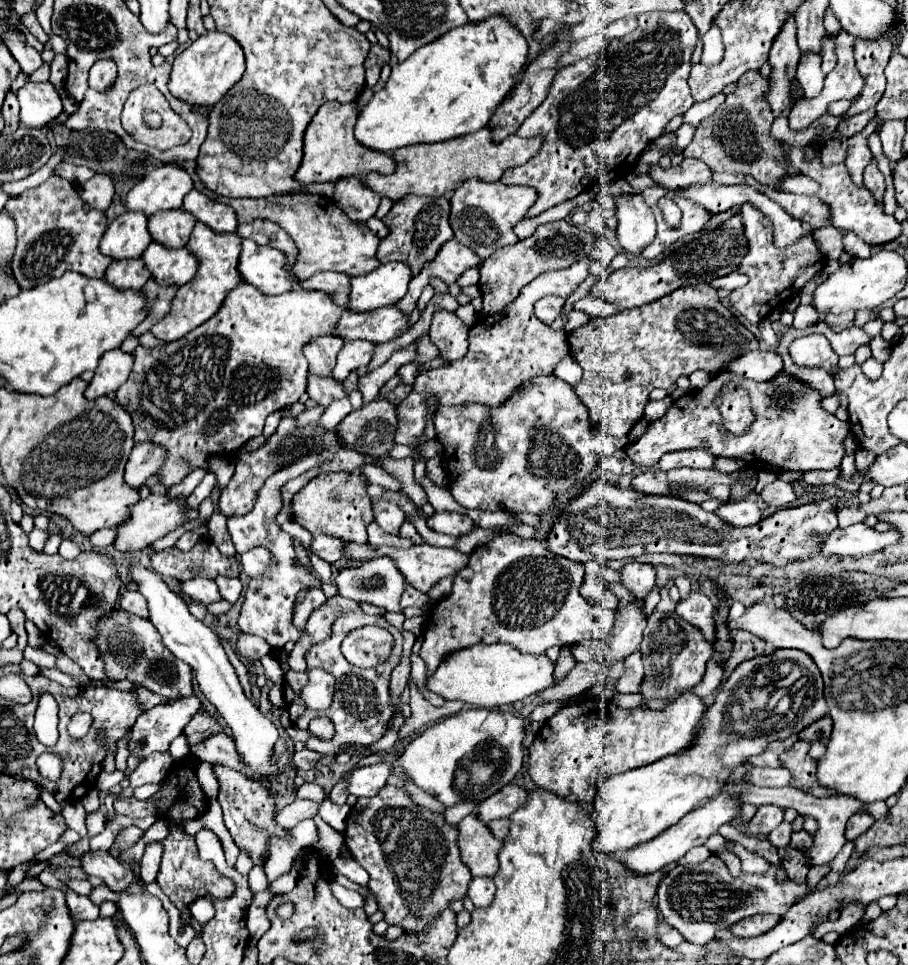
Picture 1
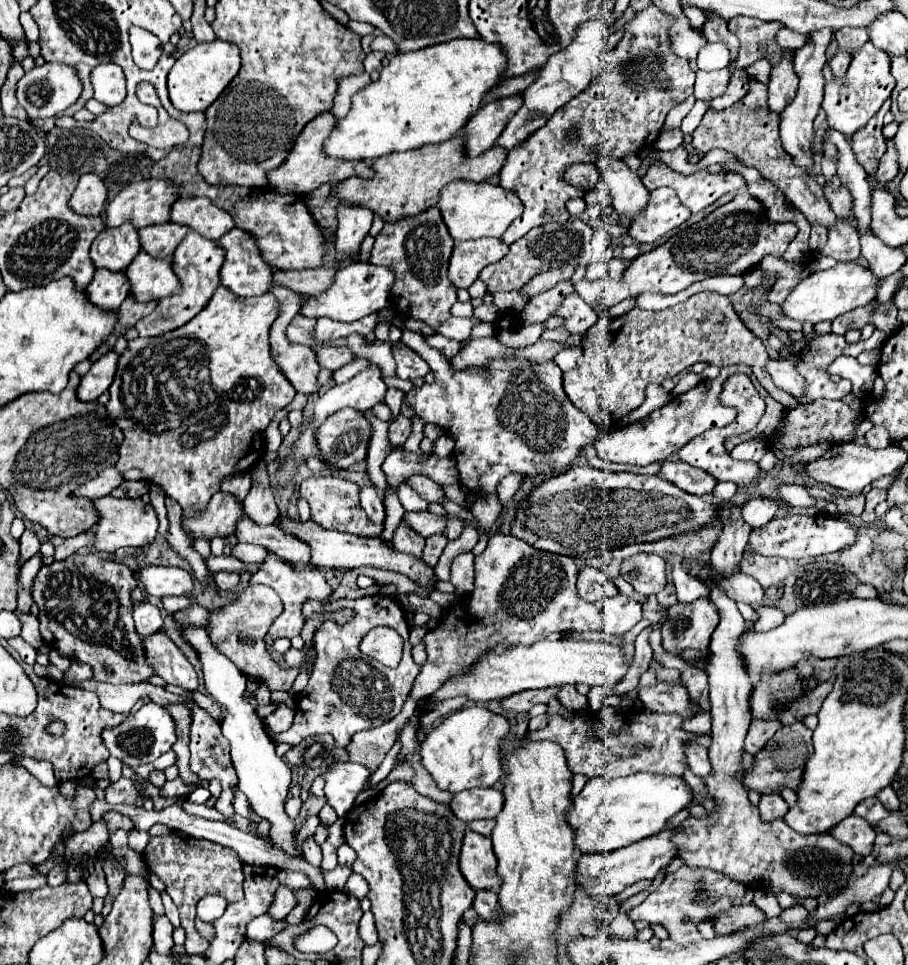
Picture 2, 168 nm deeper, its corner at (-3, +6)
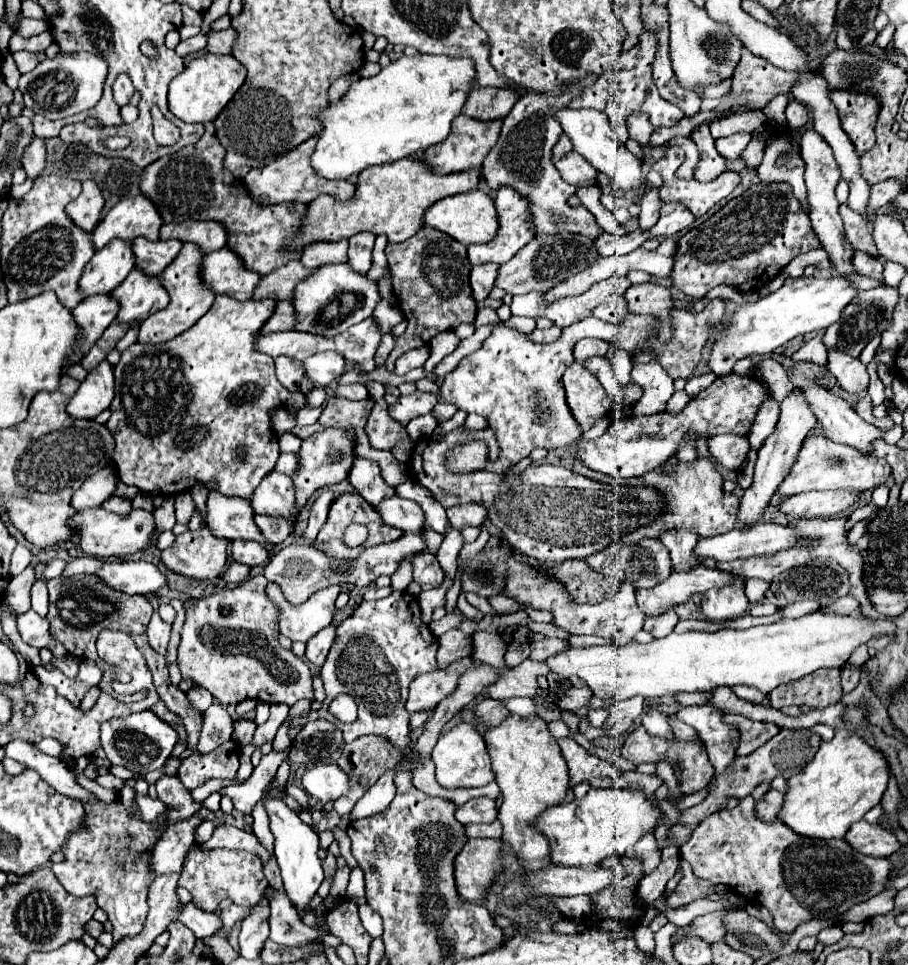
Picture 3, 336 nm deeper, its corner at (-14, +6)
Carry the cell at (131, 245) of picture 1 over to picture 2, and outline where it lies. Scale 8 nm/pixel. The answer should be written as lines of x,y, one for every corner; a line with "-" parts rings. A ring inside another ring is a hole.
127,222
115,230
103,230
91,246
93,266
111,272
123,270
135,254
139,254
139,236
133,226
127,226

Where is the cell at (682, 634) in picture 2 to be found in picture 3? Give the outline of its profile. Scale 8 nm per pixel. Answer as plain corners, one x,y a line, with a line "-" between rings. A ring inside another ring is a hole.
738,576
734,586
720,588
720,590
708,590
702,598
702,614
706,620
712,622
728,622
734,618
740,618
748,610
748,598
742,588
744,578

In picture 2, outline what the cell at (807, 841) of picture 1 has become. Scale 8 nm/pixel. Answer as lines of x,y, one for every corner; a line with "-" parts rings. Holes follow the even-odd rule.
849,816
843,820
843,826
835,826
831,830
831,836
837,838
839,842
847,844
853,848
855,854
859,856
867,856
873,850
873,842
875,842
875,830
869,826
867,820
857,818
857,816

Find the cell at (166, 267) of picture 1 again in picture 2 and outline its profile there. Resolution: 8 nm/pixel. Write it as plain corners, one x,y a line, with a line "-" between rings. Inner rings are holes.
139,252
123,272
131,284
129,294
135,302
161,300
167,294
179,292
179,280
171,270
171,258
159,260

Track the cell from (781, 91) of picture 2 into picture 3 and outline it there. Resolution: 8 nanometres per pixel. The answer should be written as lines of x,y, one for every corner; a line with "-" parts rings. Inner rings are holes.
790,100
786,106
786,120
790,128
804,128
808,122
808,110
802,102

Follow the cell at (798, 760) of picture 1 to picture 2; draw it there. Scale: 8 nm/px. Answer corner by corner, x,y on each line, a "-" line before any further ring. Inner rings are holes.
795,722
789,726
783,726
763,748
759,754
753,756
751,768
745,770
743,786
747,790
757,790
761,794
773,794
781,792
783,786
795,790
799,786
799,778
803,778
803,766
807,758
811,756
811,730
803,722

